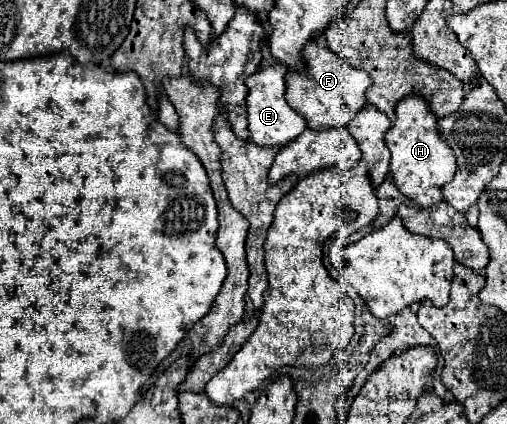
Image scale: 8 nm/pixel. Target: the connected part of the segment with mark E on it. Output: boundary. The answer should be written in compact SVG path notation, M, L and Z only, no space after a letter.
M272 65L266 69L256 71L246 79L248 95L246 95L246 119L248 119L248 131L252 135L252 141L260 147L284 147L290 141L294 141L304 129L306 119L298 115L284 99L286 93L285 75L288 68L285 65Z

